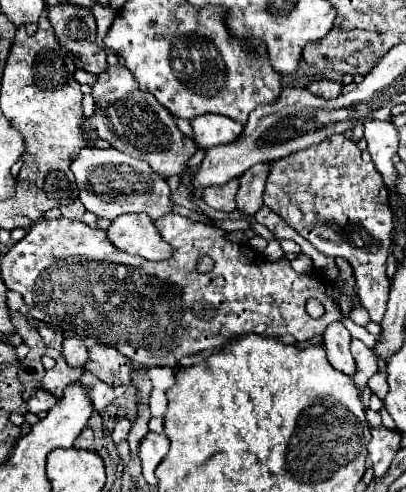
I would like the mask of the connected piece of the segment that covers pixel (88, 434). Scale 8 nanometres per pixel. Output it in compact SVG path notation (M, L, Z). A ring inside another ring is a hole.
M86 426L86 428L82 430L82 434L76 438L74 448L92 448L92 446L94 446L94 432Z

